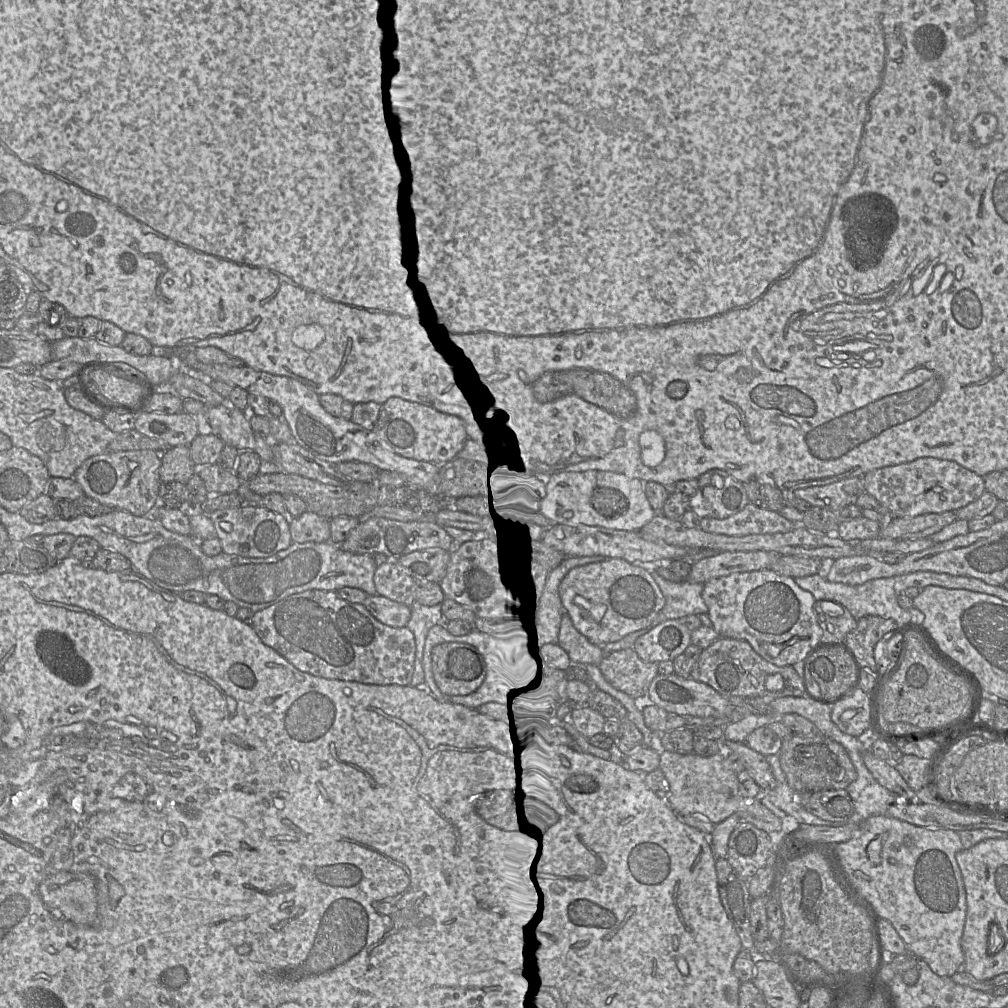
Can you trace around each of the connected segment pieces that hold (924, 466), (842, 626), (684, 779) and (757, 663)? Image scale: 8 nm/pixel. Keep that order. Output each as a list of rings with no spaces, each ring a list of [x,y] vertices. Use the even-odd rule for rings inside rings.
[[[923,457],[886,466],[863,476],[866,493],[873,496],[892,517],[915,517],[956,511],[978,499],[985,491],[984,478],[952,460]]]
[[[816,600],[814,611],[822,629],[819,643],[844,642],[846,635],[854,630],[858,620],[840,604],[829,600]]]
[[[660,750],[659,767],[669,783],[667,805],[681,815],[699,815],[713,824],[724,821],[732,814],[738,814],[741,821],[753,824],[767,833],[780,831],[782,821],[768,810],[759,799],[744,797],[739,792],[737,774],[724,766],[723,751],[713,756],[677,754]]]
[[[719,637],[709,647],[703,649],[699,659],[694,664],[690,678],[705,683],[724,697],[800,697],[804,695],[801,678],[793,666],[776,666],[756,653],[745,640]],[[779,673],[784,680],[783,689],[769,691],[765,687],[766,677]]]

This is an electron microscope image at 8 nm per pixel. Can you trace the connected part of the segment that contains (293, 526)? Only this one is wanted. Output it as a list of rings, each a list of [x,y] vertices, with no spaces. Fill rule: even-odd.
[[[310,510],[298,517],[291,517],[289,530],[292,543],[327,542],[331,535],[329,519]]]

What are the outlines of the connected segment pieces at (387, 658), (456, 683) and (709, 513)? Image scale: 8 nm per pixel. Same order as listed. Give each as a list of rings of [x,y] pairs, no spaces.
[[[306,590],[253,614],[251,626],[260,640],[297,669],[314,676],[375,685],[409,685],[413,674],[415,640],[405,627],[387,626],[375,619],[360,603],[340,598],[331,590]]]
[[[440,643],[433,647],[431,660],[435,684],[448,697],[468,695],[483,681],[480,657],[468,644]]]
[[[721,469],[698,478],[698,489],[690,497],[690,509],[699,518],[725,519],[741,511],[750,501],[743,483]]]

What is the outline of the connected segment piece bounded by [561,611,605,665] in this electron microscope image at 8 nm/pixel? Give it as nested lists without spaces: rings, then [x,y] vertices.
[[[568,611],[564,616],[561,642],[572,663],[599,665],[605,656],[602,647],[592,644],[575,628]]]

